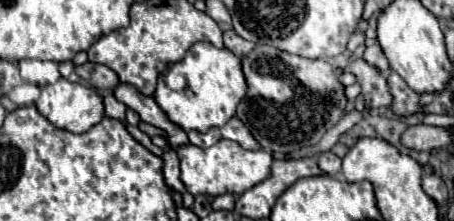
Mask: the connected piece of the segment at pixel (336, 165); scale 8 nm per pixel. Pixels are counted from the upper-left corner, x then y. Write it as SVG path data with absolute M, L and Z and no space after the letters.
M321 152L319 156L317 156L317 160L319 160L319 168L323 170L323 172L327 172L327 174L339 174L341 172L341 158L337 158L333 152Z

